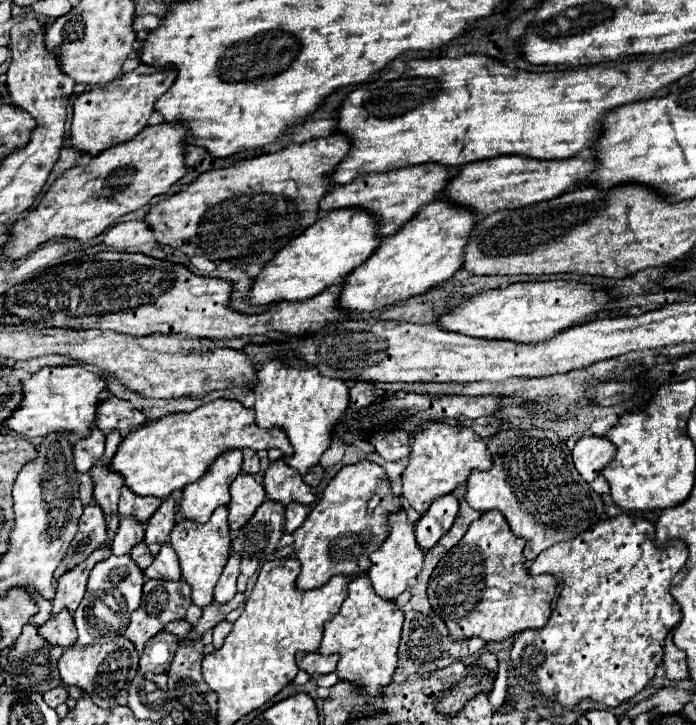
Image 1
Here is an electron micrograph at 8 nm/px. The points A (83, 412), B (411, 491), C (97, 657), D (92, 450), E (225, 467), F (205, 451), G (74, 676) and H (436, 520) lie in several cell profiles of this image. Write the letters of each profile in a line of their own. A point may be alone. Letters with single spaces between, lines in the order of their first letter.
A
B
C G
D
E
F
H

